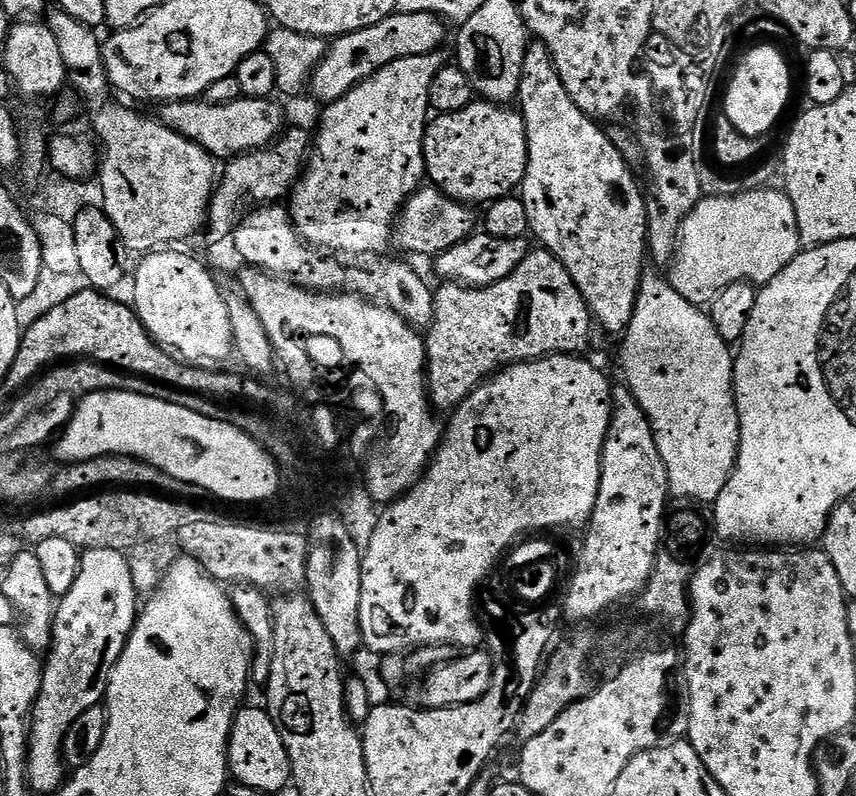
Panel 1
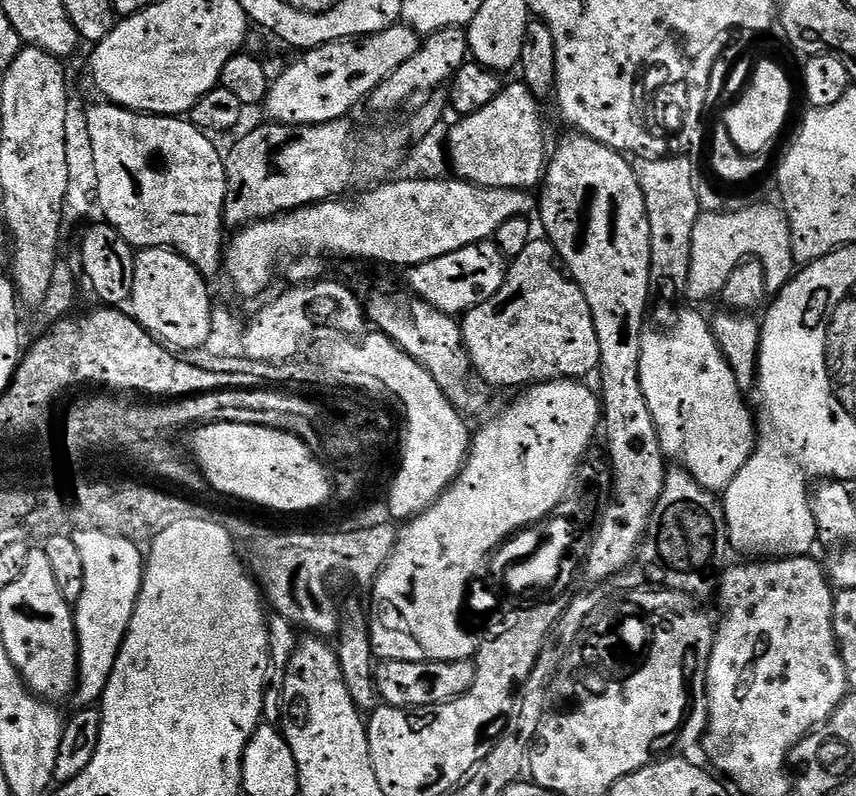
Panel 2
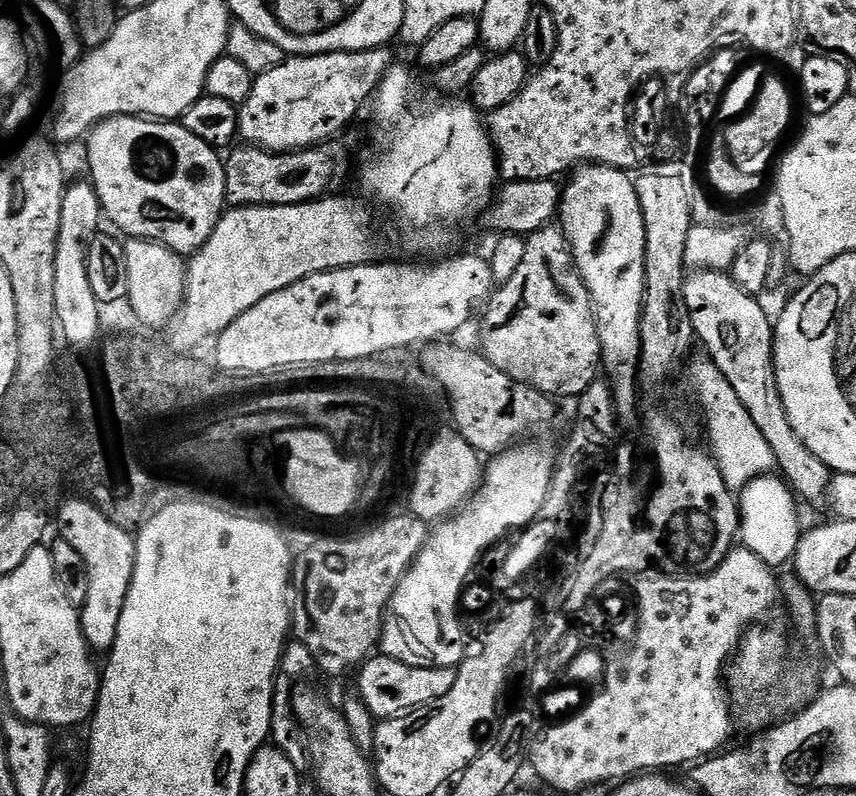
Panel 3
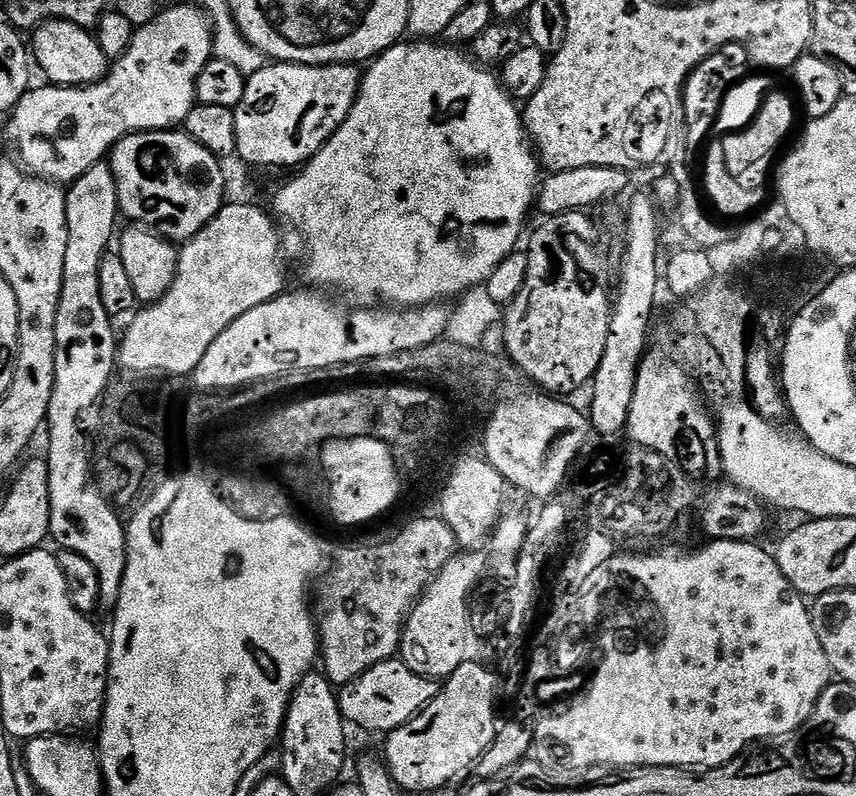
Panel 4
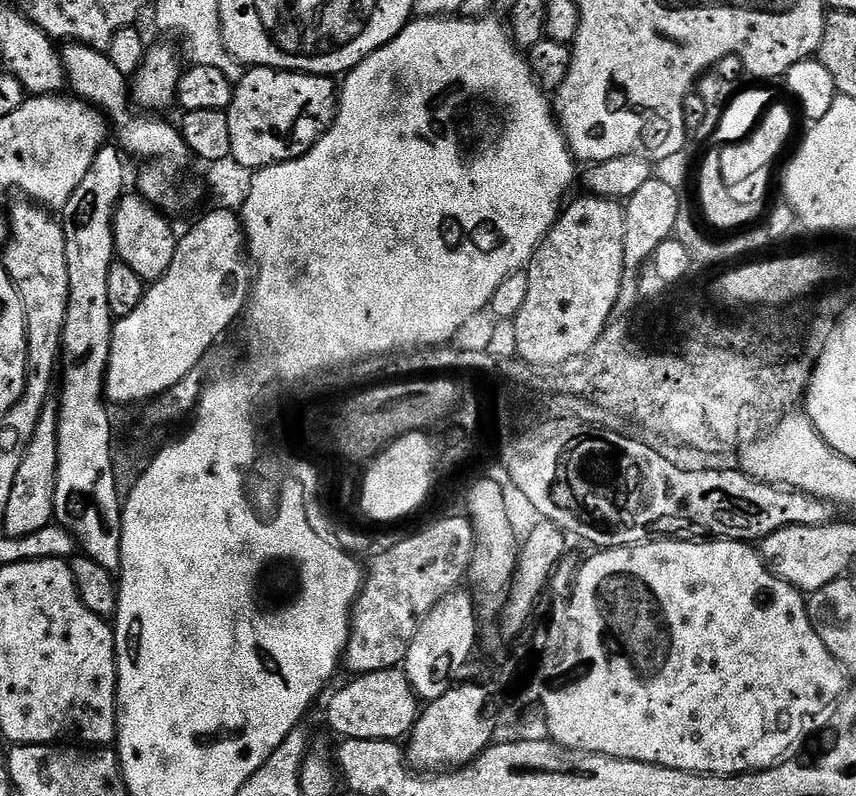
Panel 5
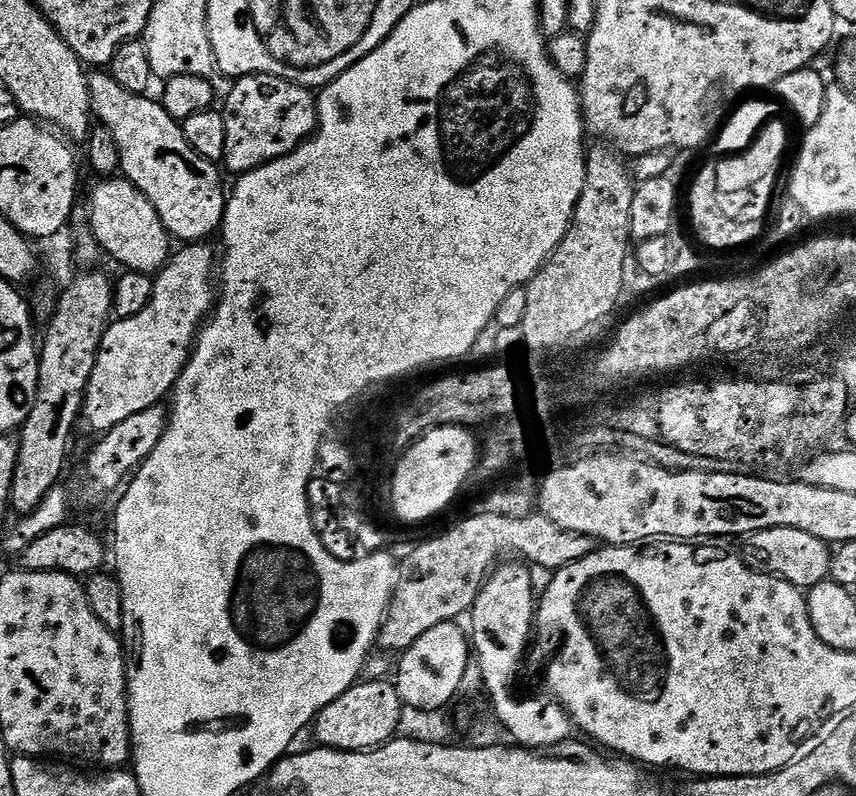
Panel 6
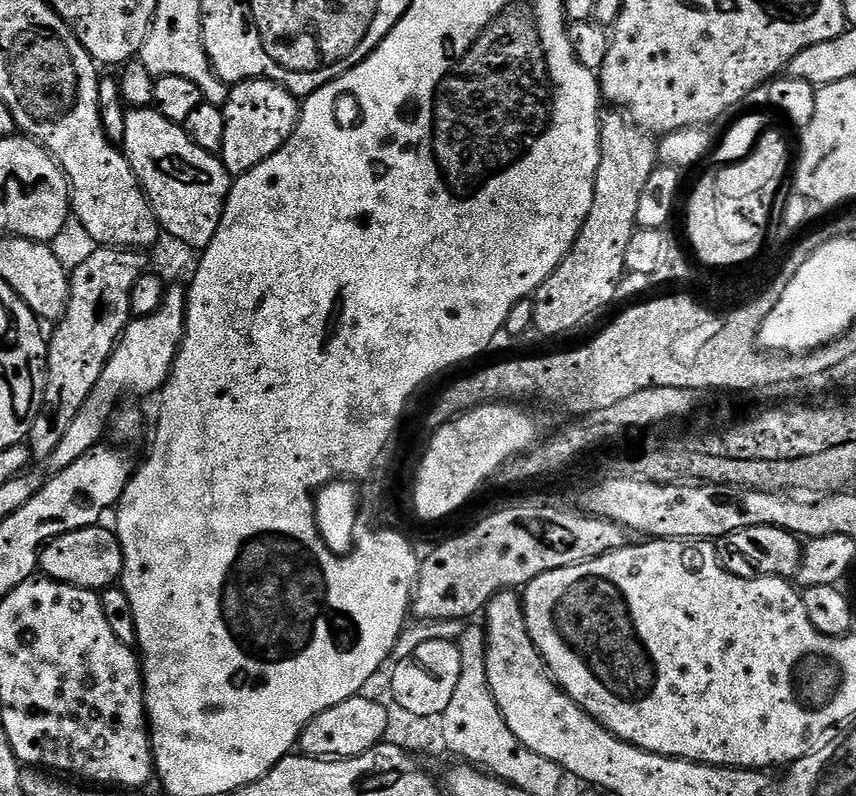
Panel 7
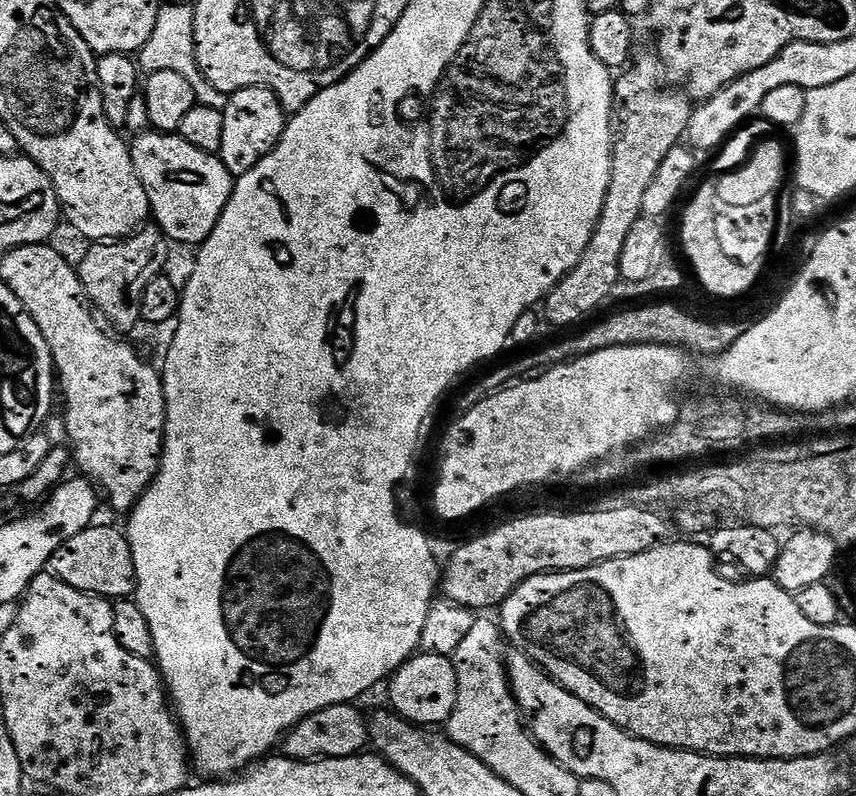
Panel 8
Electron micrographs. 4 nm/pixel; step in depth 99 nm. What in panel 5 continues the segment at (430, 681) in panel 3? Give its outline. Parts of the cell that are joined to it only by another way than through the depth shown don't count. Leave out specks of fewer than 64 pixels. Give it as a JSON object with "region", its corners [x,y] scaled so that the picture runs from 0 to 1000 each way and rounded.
{"region":[[[452,839],[411,852],[383,884],[383,910],[402,930],[460,930],[475,926],[486,910],[488,876],[477,848],[467,839]]]}

